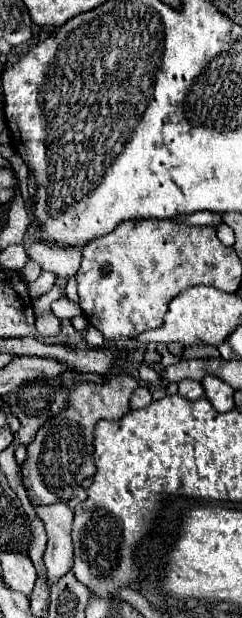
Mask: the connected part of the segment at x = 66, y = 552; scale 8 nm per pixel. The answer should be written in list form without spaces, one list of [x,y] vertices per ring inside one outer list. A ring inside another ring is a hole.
[[[63,502],[51,506],[33,504],[33,510],[37,512],[37,518],[45,524],[45,532],[49,538],[43,560],[47,566],[49,584],[53,584],[57,578],[69,572],[73,564],[73,542],[71,542],[73,512]]]

